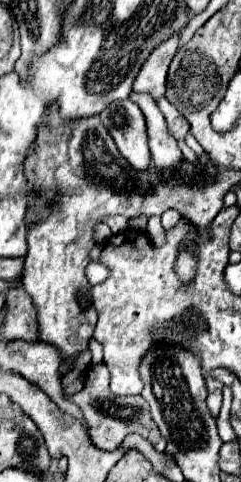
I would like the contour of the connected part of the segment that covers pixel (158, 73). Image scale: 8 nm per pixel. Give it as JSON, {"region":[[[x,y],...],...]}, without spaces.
{"region":[[[169,38],[163,42],[163,46],[157,46],[143,64],[139,76],[133,82],[133,92],[147,92],[153,100],[159,100],[165,96],[165,84],[167,84],[167,70],[177,52],[177,38]]]}

